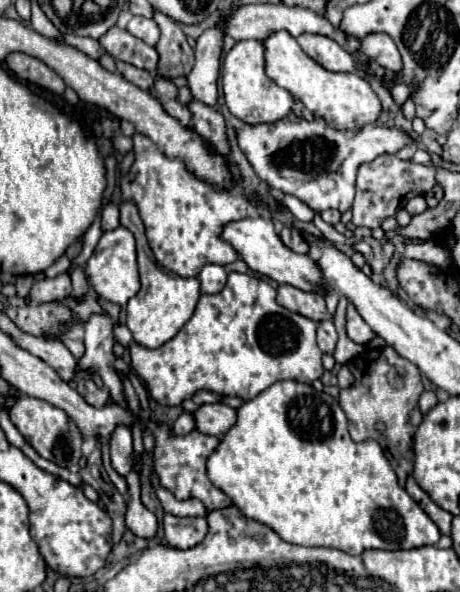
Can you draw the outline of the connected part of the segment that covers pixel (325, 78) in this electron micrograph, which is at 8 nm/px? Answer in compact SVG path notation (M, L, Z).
M277 32L275 36L265 40L265 62L267 62L267 76L281 88L285 88L293 98L301 100L307 110L311 110L317 118L321 118L329 128L337 132L353 132L367 124L375 124L381 114L383 106L379 96L373 92L369 82L357 74L339 74L329 72L317 62L313 62L297 44L297 40L289 32Z

